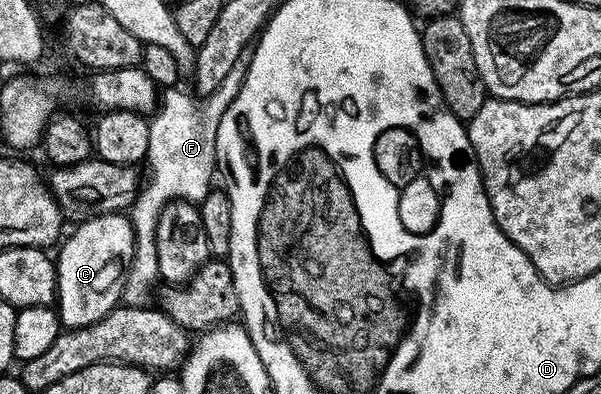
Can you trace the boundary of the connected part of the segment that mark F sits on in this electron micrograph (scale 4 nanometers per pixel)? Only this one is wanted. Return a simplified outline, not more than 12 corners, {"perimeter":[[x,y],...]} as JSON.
{"perimeter":[[252,51],[201,107],[167,88],[148,125],[130,208],[134,257],[123,302],[149,306],[161,282],[158,217],[213,190],[216,130]]}

